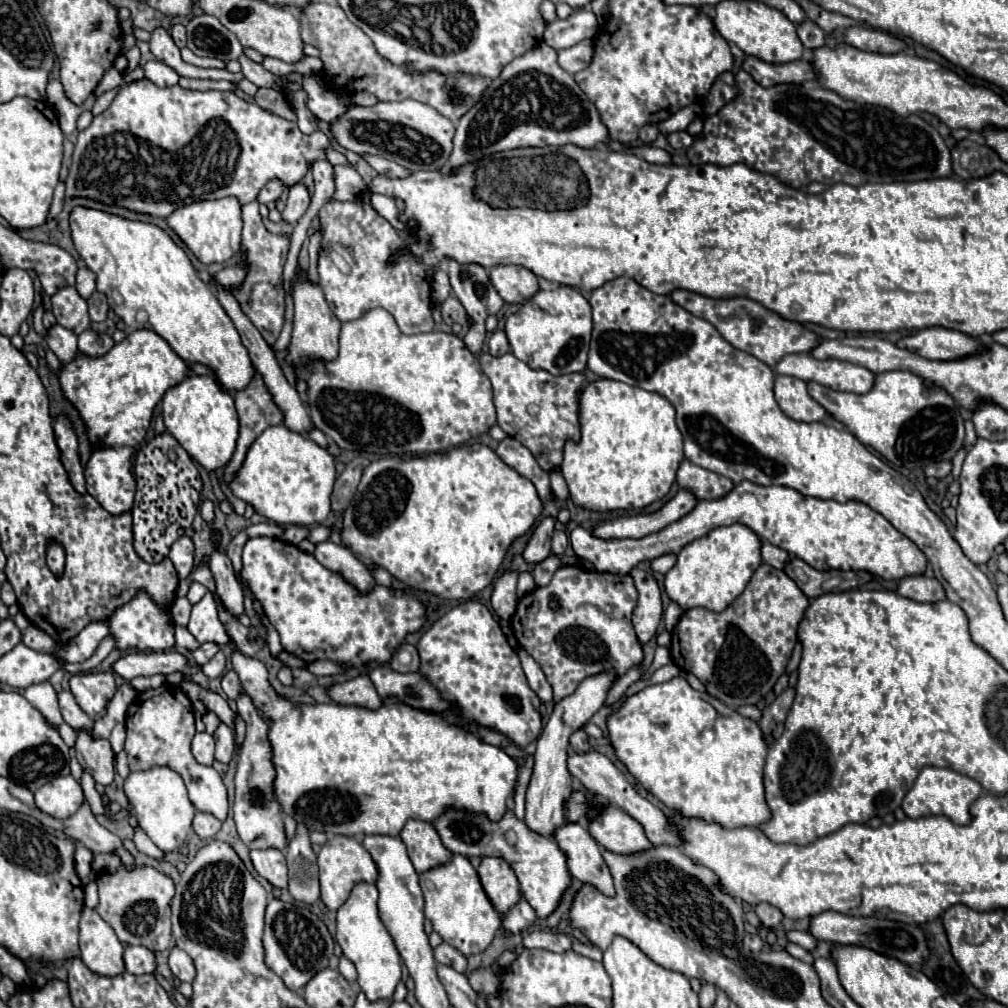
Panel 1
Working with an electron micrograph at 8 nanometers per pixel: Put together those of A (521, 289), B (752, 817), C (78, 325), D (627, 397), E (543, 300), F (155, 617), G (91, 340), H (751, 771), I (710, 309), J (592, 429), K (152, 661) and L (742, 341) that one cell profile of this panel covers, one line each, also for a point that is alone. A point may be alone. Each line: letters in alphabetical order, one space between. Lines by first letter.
A
B H
C
D J
E
F
G
I L
K

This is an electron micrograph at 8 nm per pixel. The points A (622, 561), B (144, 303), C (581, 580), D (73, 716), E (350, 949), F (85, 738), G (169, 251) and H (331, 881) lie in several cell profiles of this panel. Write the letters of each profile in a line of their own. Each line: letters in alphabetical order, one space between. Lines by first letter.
A
B G
C
D
E
F
H

